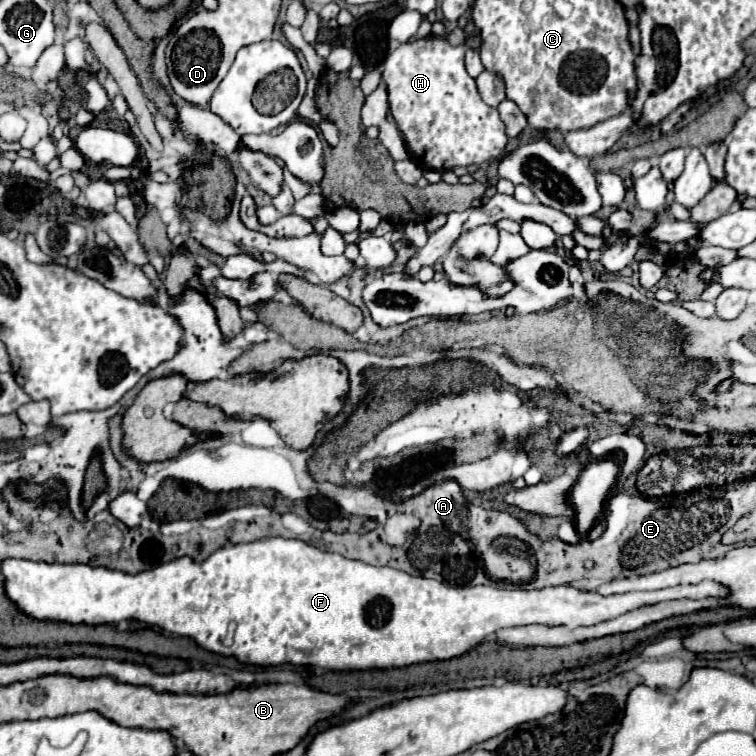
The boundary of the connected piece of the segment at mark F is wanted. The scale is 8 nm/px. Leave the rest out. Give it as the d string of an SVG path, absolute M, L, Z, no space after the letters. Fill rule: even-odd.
M269 537L253 543L229 545L217 549L203 563L195 563L191 557L181 557L137 575L111 571L105 567L61 565L25 559L3 561L1 573L5 575L7 597L33 619L87 623L87 625L101 623L117 625L119 621L135 619L171 631L175 635L191 637L207 651L219 653L223 657L237 657L241 663L247 665L275 667L291 663L313 667L319 665L323 669L335 671L393 669L427 661L455 659L467 653L469 649L481 645L487 637L495 635L503 627L521 627L533 623L567 625L567 627L595 625L605 619L613 619L617 615L633 611L637 607L661 601L707 599L707 597L727 599L731 595L729 587L715 581L703 581L699 585L677 585L645 593L623 593L611 597L603 597L595 591L585 591L571 585L555 585L543 589L513 589L513 591L495 589L489 585L449 587L435 579L409 575L393 567L375 567L363 561L345 559L343 555L321 551L299 539L283 539L283 537ZM229 621L237 623L237 631L233 643L229 647L223 647Z

